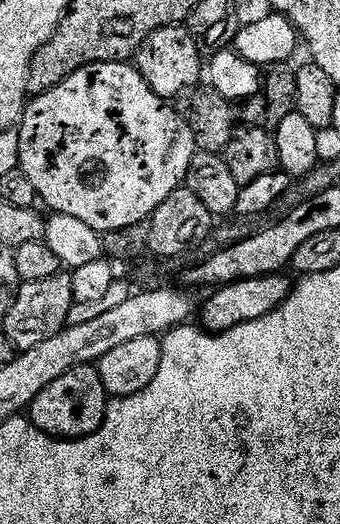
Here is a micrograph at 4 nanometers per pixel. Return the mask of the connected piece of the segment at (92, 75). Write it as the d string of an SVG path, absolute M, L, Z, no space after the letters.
M95 62L84 66L78 72L74 72L62 84L50 88L50 92L37 94L24 108L24 116L20 119L18 127L20 138L20 165L26 176L30 176L30 184L34 184L36 197L41 203L49 206L49 211L74 216L74 220L82 220L82 224L90 224L98 232L117 230L118 228L130 228L139 222L147 223L152 214L174 191L185 185L188 169L192 163L192 157L197 154L196 141L190 132L190 128L182 120L182 116L165 99L159 98L146 84L146 80L140 75L135 65L128 62Z

